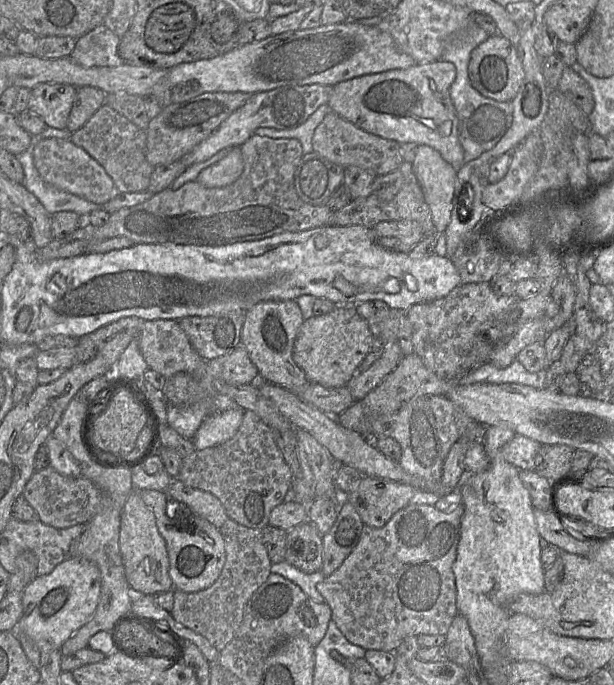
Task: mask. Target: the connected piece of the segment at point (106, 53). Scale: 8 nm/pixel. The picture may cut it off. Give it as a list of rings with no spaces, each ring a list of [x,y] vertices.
[[[104,23],[76,39],[70,58],[83,67],[124,64],[118,53],[120,37]]]

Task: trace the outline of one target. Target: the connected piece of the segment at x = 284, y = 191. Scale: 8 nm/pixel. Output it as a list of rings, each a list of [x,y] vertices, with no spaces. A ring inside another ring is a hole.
[[[253,134],[240,147],[244,168],[240,177],[230,185],[209,188],[198,181],[190,181],[177,189],[163,189],[148,200],[122,208],[110,214],[108,222],[100,227],[85,223],[64,239],[53,239],[48,245],[37,249],[38,259],[50,261],[77,257],[85,254],[90,243],[100,240],[126,237],[135,244],[177,244],[196,246],[222,246],[241,242],[257,241],[284,232],[302,232],[329,225],[333,211],[326,206],[314,206],[301,200],[294,185],[295,170],[303,156],[302,146],[297,139],[273,139]]]

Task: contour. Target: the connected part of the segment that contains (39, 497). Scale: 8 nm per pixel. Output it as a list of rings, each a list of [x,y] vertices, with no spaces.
[[[51,466],[34,472],[25,485],[22,496],[35,509],[39,521],[54,528],[87,524],[102,511],[102,492],[92,481],[83,476],[64,476]]]

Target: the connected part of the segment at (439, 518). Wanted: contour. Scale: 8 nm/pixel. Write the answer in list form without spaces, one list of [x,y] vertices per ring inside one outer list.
[[[409,503],[381,528],[364,525],[357,545],[341,566],[317,584],[318,592],[331,609],[331,620],[350,643],[365,650],[395,652],[407,636],[447,634],[459,614],[452,566],[457,556],[462,516],[461,504],[453,504],[443,512],[435,506]]]

